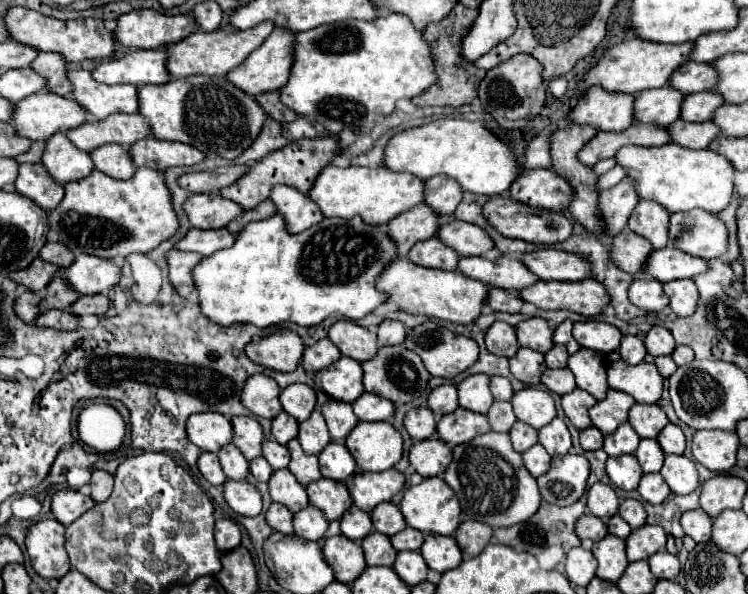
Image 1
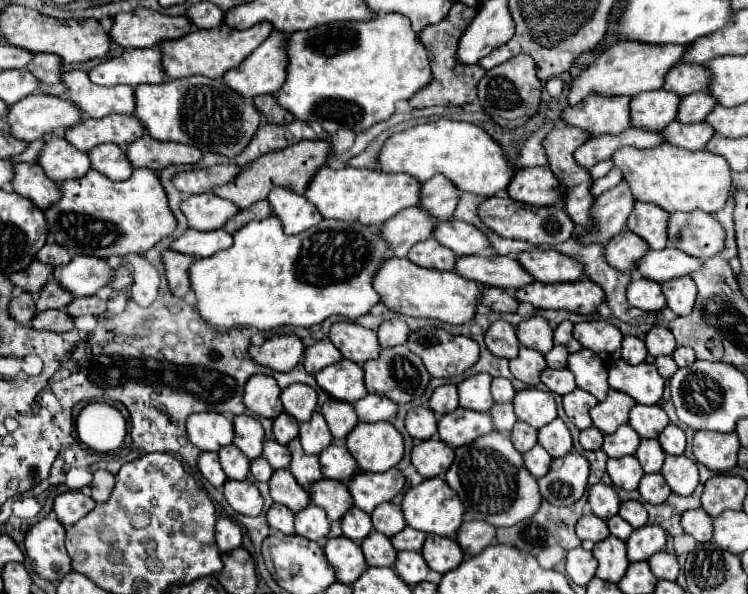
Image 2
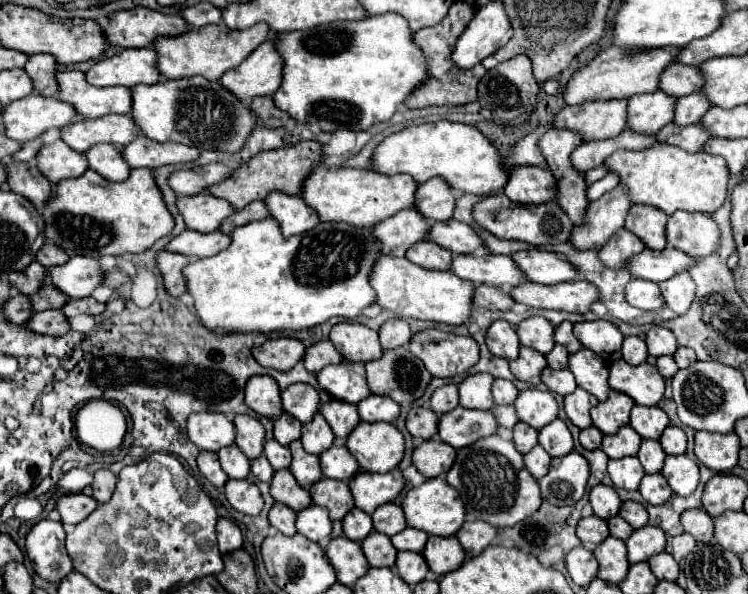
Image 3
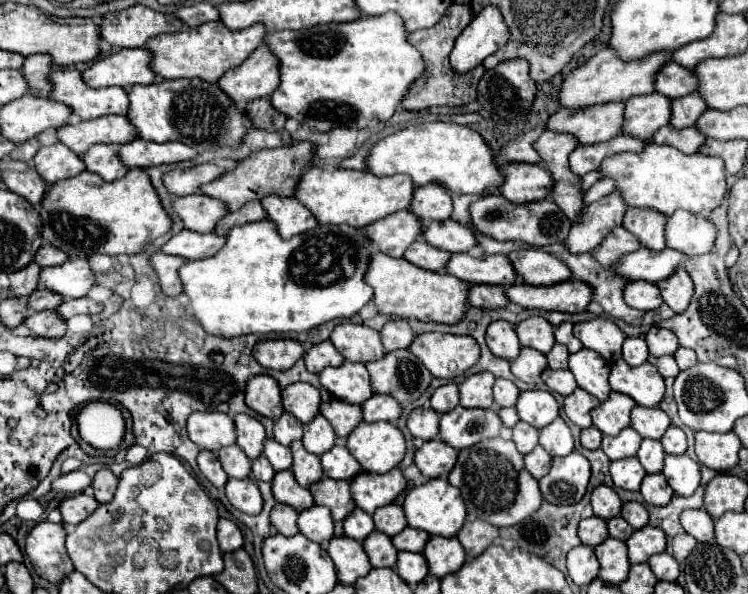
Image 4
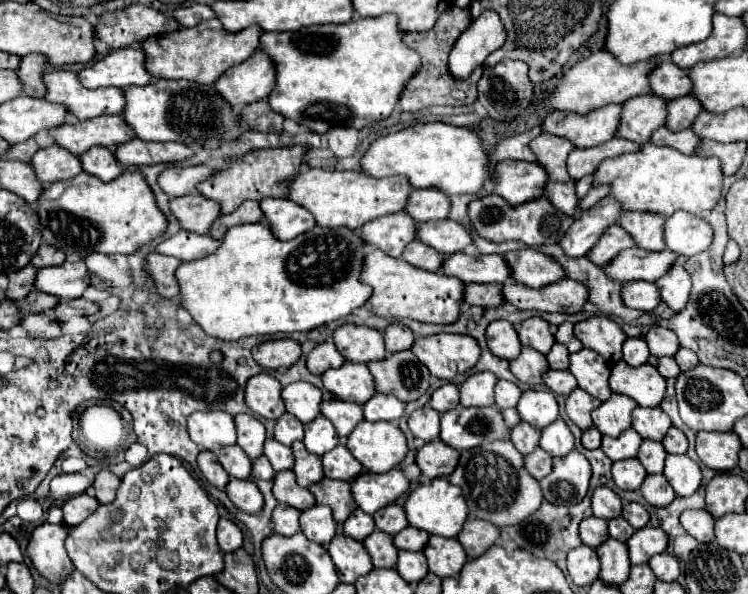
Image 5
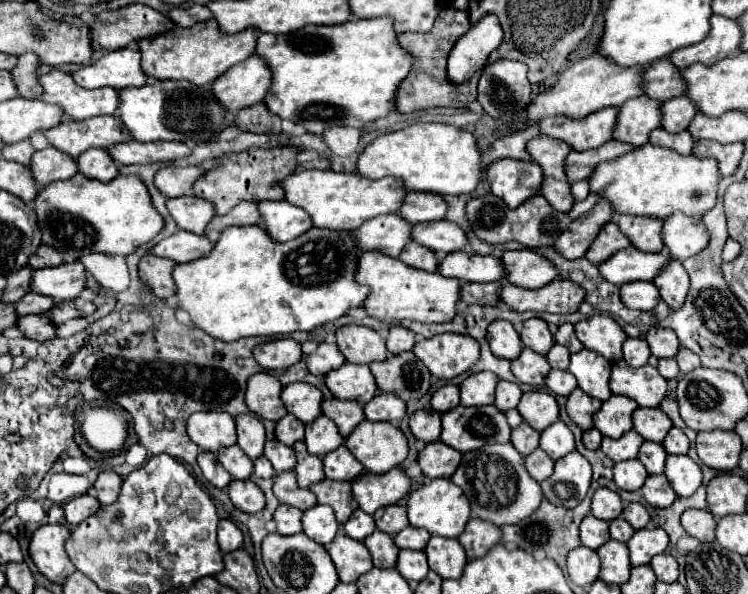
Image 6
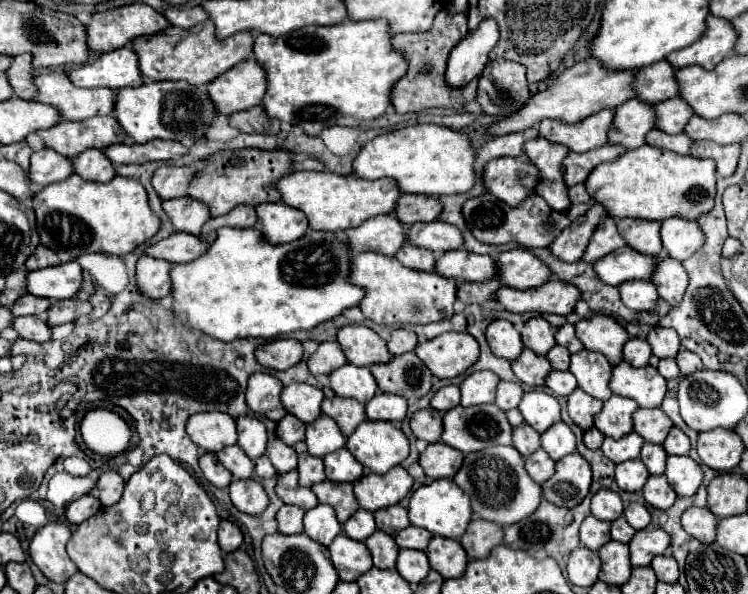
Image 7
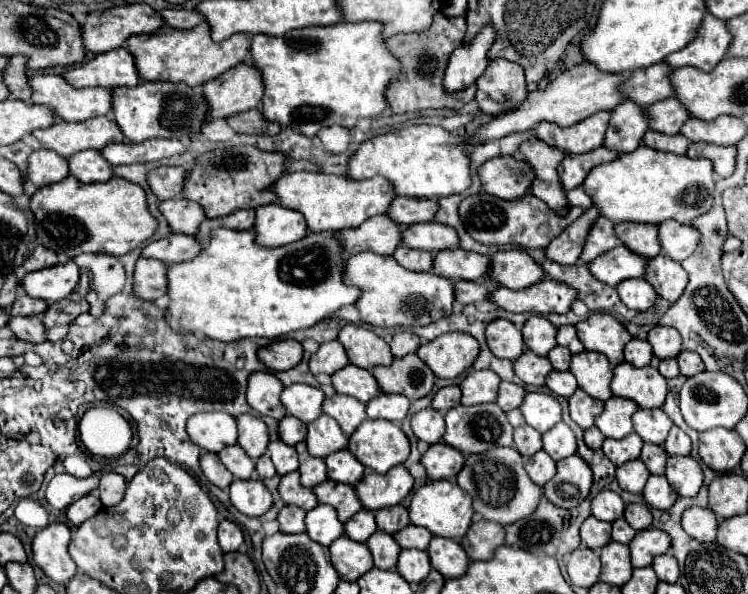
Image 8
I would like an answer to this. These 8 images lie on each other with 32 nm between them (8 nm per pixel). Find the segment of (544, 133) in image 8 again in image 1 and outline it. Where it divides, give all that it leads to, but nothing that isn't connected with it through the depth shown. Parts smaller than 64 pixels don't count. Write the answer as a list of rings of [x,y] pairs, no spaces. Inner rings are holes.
[[[592,88],[592,92],[588,90],[588,96],[584,96],[570,112],[568,118],[574,124],[580,126],[592,126],[598,132],[622,132],[628,126],[634,124],[634,96],[632,94],[614,94],[614,92],[606,92],[602,88]]]

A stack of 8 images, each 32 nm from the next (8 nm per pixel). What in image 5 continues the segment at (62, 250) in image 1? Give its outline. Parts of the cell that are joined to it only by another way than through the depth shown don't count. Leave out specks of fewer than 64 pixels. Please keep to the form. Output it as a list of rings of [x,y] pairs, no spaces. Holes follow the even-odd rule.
[[[42,244],[42,246],[38,248],[38,252],[32,256],[30,264],[36,266],[36,268],[46,268],[46,266],[58,266],[58,264],[62,264],[64,260],[66,260],[64,252],[56,250],[56,248],[48,246],[48,244]]]

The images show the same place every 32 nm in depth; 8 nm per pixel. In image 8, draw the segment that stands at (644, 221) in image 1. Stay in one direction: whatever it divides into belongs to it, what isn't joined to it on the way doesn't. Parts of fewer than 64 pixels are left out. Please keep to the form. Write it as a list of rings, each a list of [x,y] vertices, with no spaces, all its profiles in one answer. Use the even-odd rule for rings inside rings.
[[[616,224],[614,232],[622,240],[622,244],[638,256],[652,258],[652,256],[660,254],[660,242],[656,236],[658,226],[652,226],[652,224]]]

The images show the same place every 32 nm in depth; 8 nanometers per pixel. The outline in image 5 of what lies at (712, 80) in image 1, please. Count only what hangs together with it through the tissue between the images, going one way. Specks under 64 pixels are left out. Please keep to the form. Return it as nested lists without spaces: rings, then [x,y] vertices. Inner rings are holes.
[[[662,56],[658,60],[658,64],[648,74],[648,80],[650,80],[650,94],[660,96],[664,100],[686,96],[690,94],[690,88],[692,88],[692,82],[686,76],[686,72],[678,68],[670,60],[670,56]]]

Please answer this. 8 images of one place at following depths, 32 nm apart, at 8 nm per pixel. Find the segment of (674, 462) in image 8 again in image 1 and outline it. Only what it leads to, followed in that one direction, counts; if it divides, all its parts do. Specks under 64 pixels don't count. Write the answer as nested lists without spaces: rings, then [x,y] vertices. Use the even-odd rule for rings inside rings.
[[[668,454],[660,470],[674,494],[690,494],[698,486],[696,464],[686,456]]]

